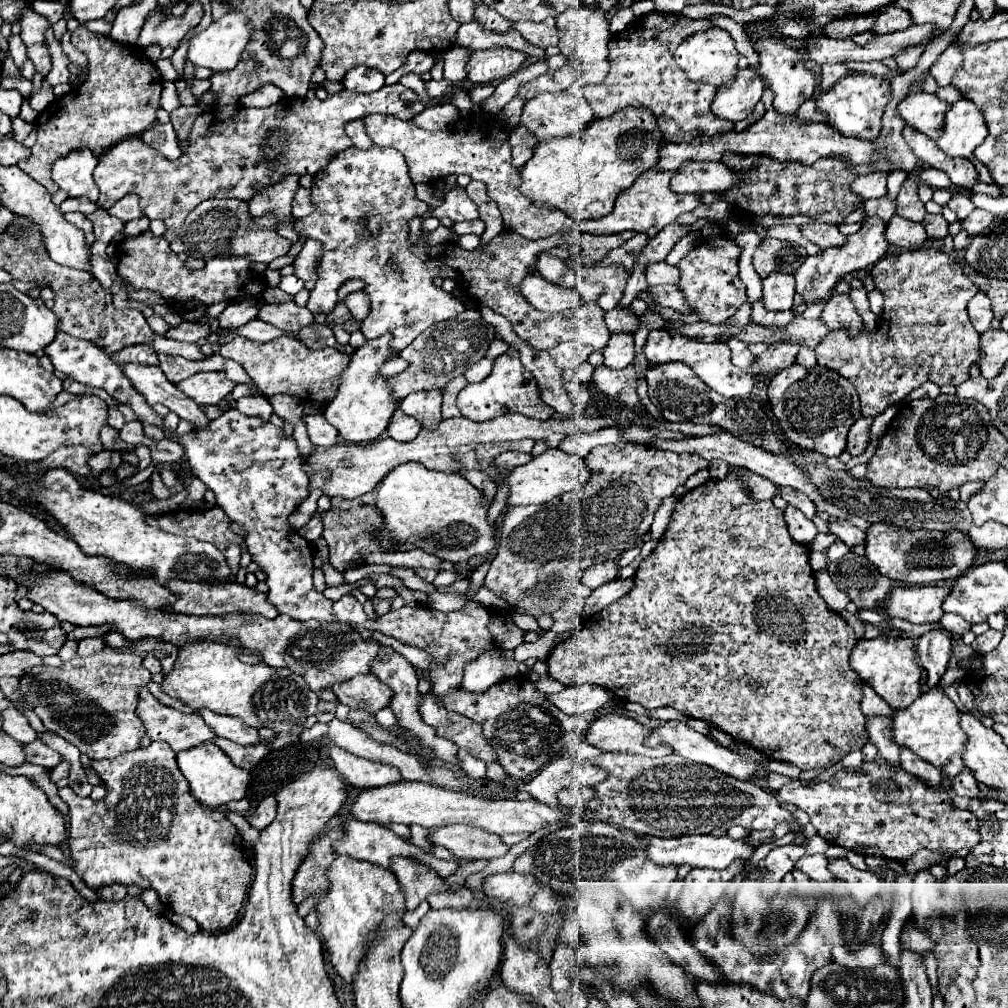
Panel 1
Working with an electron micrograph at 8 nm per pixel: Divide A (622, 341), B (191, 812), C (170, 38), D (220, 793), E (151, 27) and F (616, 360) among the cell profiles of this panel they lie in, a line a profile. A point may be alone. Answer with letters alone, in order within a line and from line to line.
A F
B
C E
D

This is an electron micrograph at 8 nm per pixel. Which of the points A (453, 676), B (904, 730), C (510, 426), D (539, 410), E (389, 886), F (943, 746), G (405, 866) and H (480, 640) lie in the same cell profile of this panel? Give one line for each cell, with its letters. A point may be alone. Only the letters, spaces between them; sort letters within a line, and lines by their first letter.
A H
B F
C
D
E
G

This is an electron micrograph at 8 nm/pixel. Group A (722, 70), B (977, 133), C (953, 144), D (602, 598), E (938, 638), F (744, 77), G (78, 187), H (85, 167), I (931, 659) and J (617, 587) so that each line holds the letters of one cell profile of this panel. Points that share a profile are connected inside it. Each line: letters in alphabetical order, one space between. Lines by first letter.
A
B C
D J
E I
F
G H

